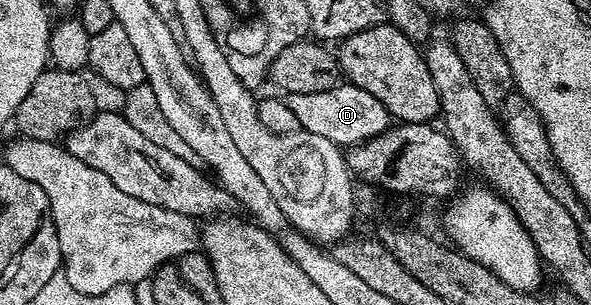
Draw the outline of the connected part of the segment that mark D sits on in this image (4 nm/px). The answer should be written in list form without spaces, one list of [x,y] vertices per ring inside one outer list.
[[[348,81],[338,82],[336,87],[323,89],[321,93],[288,93],[283,101],[287,109],[299,117],[302,131],[325,137],[341,149],[367,141],[391,125],[391,116],[383,101],[379,101],[379,97],[371,97],[367,89],[359,89]]]

